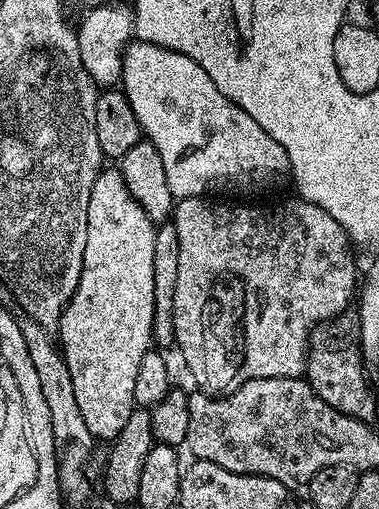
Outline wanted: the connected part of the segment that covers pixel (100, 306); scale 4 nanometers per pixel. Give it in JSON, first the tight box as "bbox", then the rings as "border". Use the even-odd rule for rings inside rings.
{"bbox":[59,169,155,440],"border":[[[102,169],[87,204],[87,248],[83,248],[79,284],[61,313],[59,327],[59,349],[71,372],[71,384],[75,384],[79,413],[94,440],[117,438],[135,409],[135,376],[139,376],[139,364],[143,364],[143,356],[150,350],[153,336],[155,271],[151,263],[154,257],[155,224],[139,204],[135,204],[131,192],[127,192],[120,169]]]}

